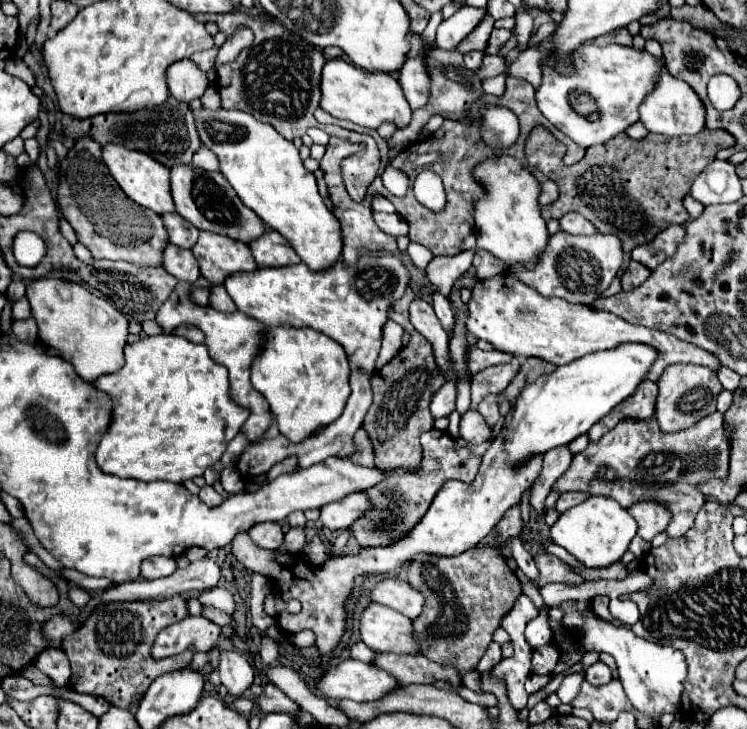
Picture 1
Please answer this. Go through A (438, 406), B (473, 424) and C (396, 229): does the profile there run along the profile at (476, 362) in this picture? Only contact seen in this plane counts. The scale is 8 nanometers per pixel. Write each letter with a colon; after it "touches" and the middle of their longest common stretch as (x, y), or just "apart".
A: apart
B: apart
C: apart

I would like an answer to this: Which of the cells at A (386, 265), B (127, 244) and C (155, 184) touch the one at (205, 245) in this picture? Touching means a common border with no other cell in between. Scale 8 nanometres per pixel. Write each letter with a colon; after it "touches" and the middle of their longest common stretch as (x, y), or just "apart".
A: touches (238, 272)
B: apart
C: apart

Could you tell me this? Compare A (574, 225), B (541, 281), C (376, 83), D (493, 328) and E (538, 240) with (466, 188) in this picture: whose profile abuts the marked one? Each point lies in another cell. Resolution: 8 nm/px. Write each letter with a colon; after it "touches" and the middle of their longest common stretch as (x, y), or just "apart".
A: apart
B: apart
C: touches (346, 119)
D: apart
E: touches (484, 191)

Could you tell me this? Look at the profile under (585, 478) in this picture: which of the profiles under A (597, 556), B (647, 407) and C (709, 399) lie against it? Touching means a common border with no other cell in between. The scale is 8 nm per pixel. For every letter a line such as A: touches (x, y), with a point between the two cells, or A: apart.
A: touches (612, 499)
B: touches (618, 422)
C: touches (680, 429)

